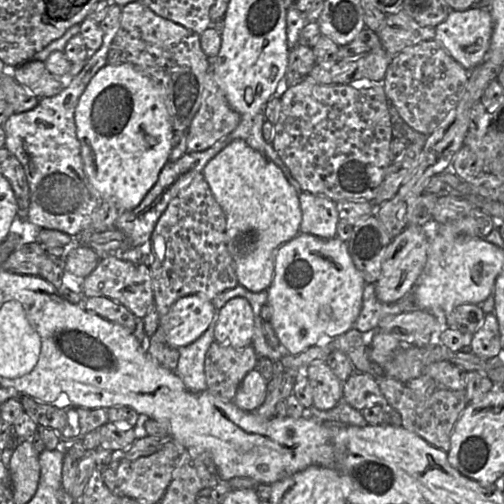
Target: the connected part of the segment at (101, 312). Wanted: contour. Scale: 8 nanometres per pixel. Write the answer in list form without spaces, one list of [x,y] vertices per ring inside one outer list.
[[[105,296],[85,297],[83,306],[90,312],[120,324],[124,328],[134,332],[136,328],[136,316],[124,305]]]

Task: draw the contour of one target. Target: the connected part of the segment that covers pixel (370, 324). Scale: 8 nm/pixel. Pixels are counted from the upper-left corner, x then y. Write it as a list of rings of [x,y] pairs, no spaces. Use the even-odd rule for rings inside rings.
[[[366,283],[363,291],[362,309],[353,328],[361,333],[376,331],[378,324],[385,317],[411,312],[419,309],[413,292],[394,303],[379,301],[375,293],[375,283]]]

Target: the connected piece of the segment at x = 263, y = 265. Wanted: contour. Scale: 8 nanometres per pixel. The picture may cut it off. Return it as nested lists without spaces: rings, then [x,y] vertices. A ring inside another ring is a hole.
[[[242,139],[233,140],[225,146],[205,165],[202,174],[225,213],[228,250],[234,259],[238,284],[251,292],[267,290],[274,278],[279,247],[300,233],[302,211],[299,194],[272,160]]]

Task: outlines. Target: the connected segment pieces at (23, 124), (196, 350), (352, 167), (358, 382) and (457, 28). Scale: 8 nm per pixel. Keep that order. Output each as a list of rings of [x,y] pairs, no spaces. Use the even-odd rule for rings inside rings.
[[[105,35],[105,42],[95,53],[91,53],[83,69],[74,77],[66,77],[66,86],[59,94],[39,99],[33,109],[11,115],[2,125],[6,134],[5,148],[15,155],[26,174],[30,191],[28,221],[40,228],[58,230],[72,237],[77,236],[84,230],[90,230],[92,215],[102,203],[84,172],[81,145],[76,135],[75,109],[90,80],[107,65],[107,54],[111,46],[111,40],[106,40]]]
[[[216,316],[197,340],[187,346],[178,348],[179,360],[175,372],[189,391],[203,392],[208,388],[205,377],[205,357],[214,341],[215,323]]]
[[[310,76],[289,87],[280,97],[281,112],[274,124],[275,135],[271,142],[274,149],[303,192],[324,195],[338,202],[341,200],[373,201],[378,194],[389,167],[394,162],[391,141],[394,139],[390,102],[383,86],[356,88],[348,85],[323,85]]]
[[[354,372],[343,382],[342,401],[359,411],[388,404],[372,376]]]
[[[489,9],[453,11],[435,27],[435,41],[465,70],[472,71],[490,48],[493,18]]]

